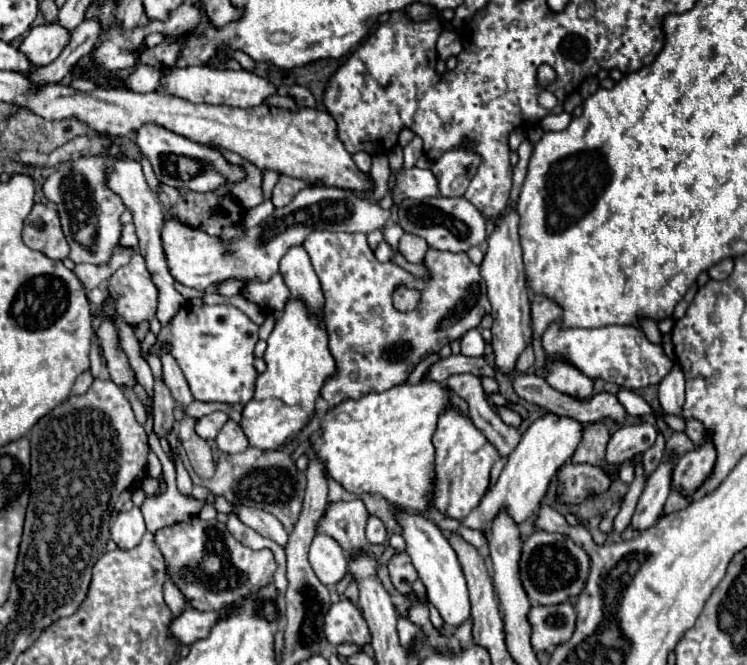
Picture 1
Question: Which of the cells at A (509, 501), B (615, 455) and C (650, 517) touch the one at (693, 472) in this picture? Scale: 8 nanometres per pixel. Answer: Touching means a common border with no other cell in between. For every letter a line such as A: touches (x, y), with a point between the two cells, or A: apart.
A: apart
B: apart
C: touches (672, 473)

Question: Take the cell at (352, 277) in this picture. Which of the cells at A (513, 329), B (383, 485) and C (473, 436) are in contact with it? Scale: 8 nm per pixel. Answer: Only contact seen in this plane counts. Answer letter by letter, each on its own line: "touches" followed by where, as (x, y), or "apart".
A: touches (485, 290)
B: touches (367, 394)
C: apart

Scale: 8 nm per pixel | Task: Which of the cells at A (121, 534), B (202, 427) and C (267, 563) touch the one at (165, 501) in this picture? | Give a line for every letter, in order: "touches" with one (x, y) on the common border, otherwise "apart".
A: touches (143, 517)
B: apart
C: touches (175, 522)

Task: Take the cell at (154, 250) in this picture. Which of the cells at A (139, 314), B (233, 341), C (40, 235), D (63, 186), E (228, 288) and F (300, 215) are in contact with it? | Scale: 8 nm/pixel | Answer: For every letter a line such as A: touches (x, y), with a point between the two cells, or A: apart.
A: touches (150, 280)
B: touches (175, 314)
C: apart
D: touches (113, 190)
E: apart
F: touches (163, 251)

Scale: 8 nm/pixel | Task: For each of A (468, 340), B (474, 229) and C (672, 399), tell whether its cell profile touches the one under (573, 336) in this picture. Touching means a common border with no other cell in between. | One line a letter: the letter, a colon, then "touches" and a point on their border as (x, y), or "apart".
A: apart
B: apart
C: touches (668, 373)

